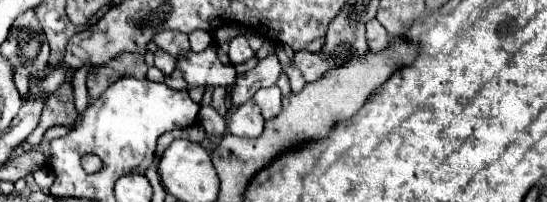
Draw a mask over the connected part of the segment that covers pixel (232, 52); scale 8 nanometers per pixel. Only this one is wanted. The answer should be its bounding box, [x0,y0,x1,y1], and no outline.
[229,35,255,65]

